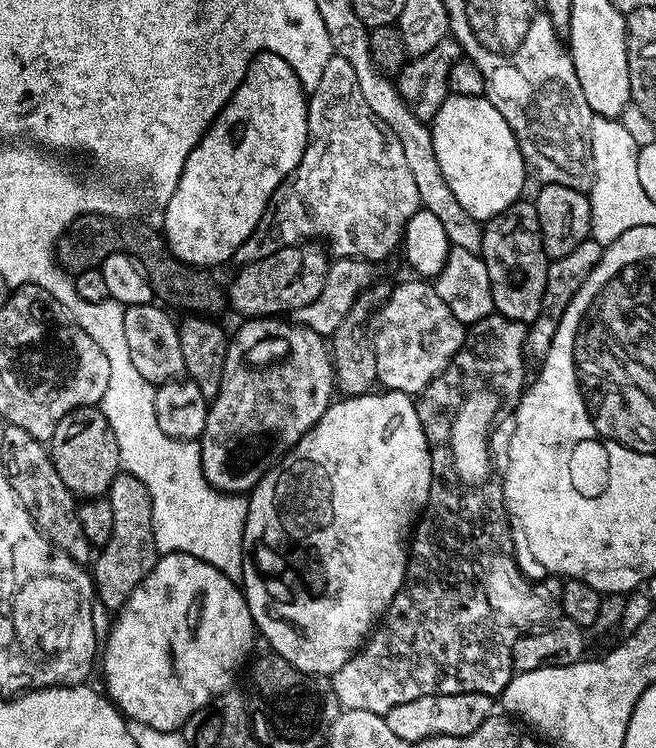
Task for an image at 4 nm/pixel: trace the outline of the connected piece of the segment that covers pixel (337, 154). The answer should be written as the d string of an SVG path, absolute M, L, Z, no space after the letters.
M333 54L330 62L326 62L326 70L322 70L318 86L308 96L308 145L300 164L274 190L262 218L258 218L258 226L250 238L236 248L234 260L243 266L315 238L320 242L328 240L326 248L333 257L348 256L351 260L377 262L401 247L404 228L421 208L418 185L414 182L414 174L410 174L398 134L370 110L358 86L354 66L350 66L346 58Z

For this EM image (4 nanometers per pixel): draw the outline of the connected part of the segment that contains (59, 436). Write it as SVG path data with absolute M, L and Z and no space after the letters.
M98 406L76 408L66 414L66 418L62 418L54 430L50 451L54 470L58 470L58 478L66 482L72 495L77 498L103 497L116 473L121 471L114 430L110 430L110 422L106 422L106 414Z

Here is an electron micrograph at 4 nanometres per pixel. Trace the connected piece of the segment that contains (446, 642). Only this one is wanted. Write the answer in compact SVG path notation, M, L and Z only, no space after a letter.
M451 363L415 397L418 422L422 422L422 430L432 447L428 504L410 537L404 584L362 650L330 677L332 692L341 709L383 714L394 706L402 706L402 702L414 702L414 698L423 696L477 692L499 697L514 675L512 644L525 632L537 629L538 622L548 610L545 600L532 590L531 582L524 580L516 565L518 548L512 538L512 527L508 525L508 511L504 509L503 487L493 482L485 483L483 487L465 484L452 467L451 451L445 447L452 436L452 423L462 402L469 399L470 394L483 391L480 384L468 382L466 368L456 368Z

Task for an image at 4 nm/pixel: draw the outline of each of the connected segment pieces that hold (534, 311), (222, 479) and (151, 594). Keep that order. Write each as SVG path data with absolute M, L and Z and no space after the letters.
M521 198L510 205L502 214L490 218L483 225L482 246L478 255L484 260L486 274L490 274L490 294L492 307L497 313L522 325L530 325L542 310L542 294L546 290L546 270L548 255L542 246L542 226L538 226L538 210L531 199Z
M248 318L243 321L244 325L237 330L228 341L228 353L226 354L226 366L222 370L222 382L215 398L208 405L208 417L204 433L200 435L200 465L204 476L209 484L218 492L229 494L248 494L255 488L256 484L269 472L287 452L322 418L329 404L334 400L334 377L332 374L332 357L329 345L325 337L318 335L304 324L297 324L288 318Z
M166 552L157 559L154 570L150 570L150 574L146 574L146 578L134 590L134 594L130 594L128 601L120 608L119 612L115 613L114 619L111 621L108 638L102 644L105 684L103 687L106 689L108 699L120 709L128 720L137 720L146 726L154 726L154 730L175 732L183 729L186 718L190 718L190 714L194 714L194 710L209 707L217 697L233 687L232 679L235 678L236 671L243 666L244 659L248 655L250 655L249 657L253 655L252 639L257 639L257 636L258 629L252 622L248 603L243 591L238 587L237 581L222 574L222 570L210 566L210 562L202 562L202 558L194 558L190 554L181 552Z

